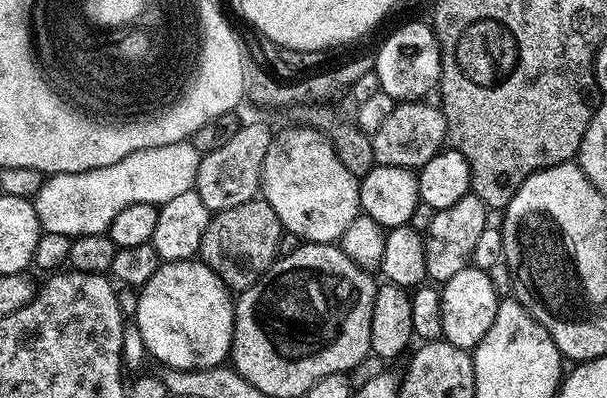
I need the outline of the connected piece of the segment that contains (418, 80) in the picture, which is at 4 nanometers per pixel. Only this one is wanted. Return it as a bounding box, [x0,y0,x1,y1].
[375,21,441,102]

